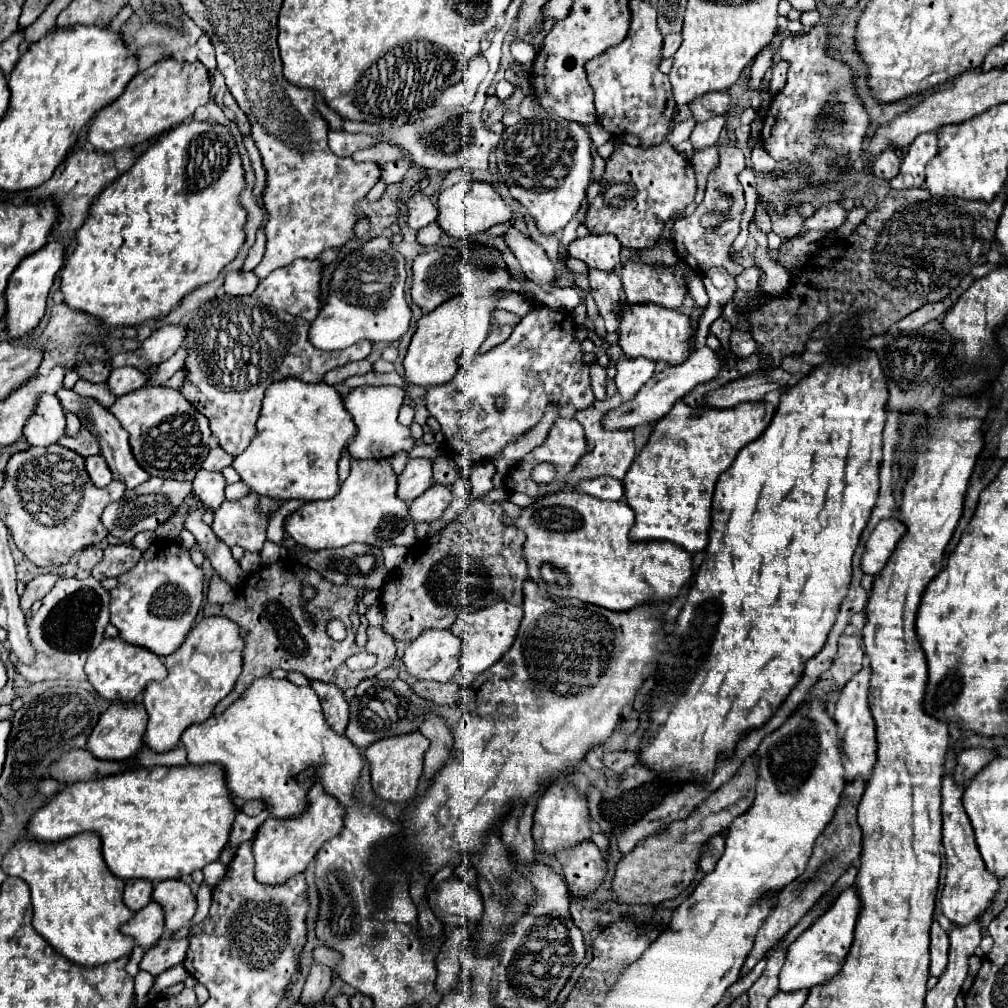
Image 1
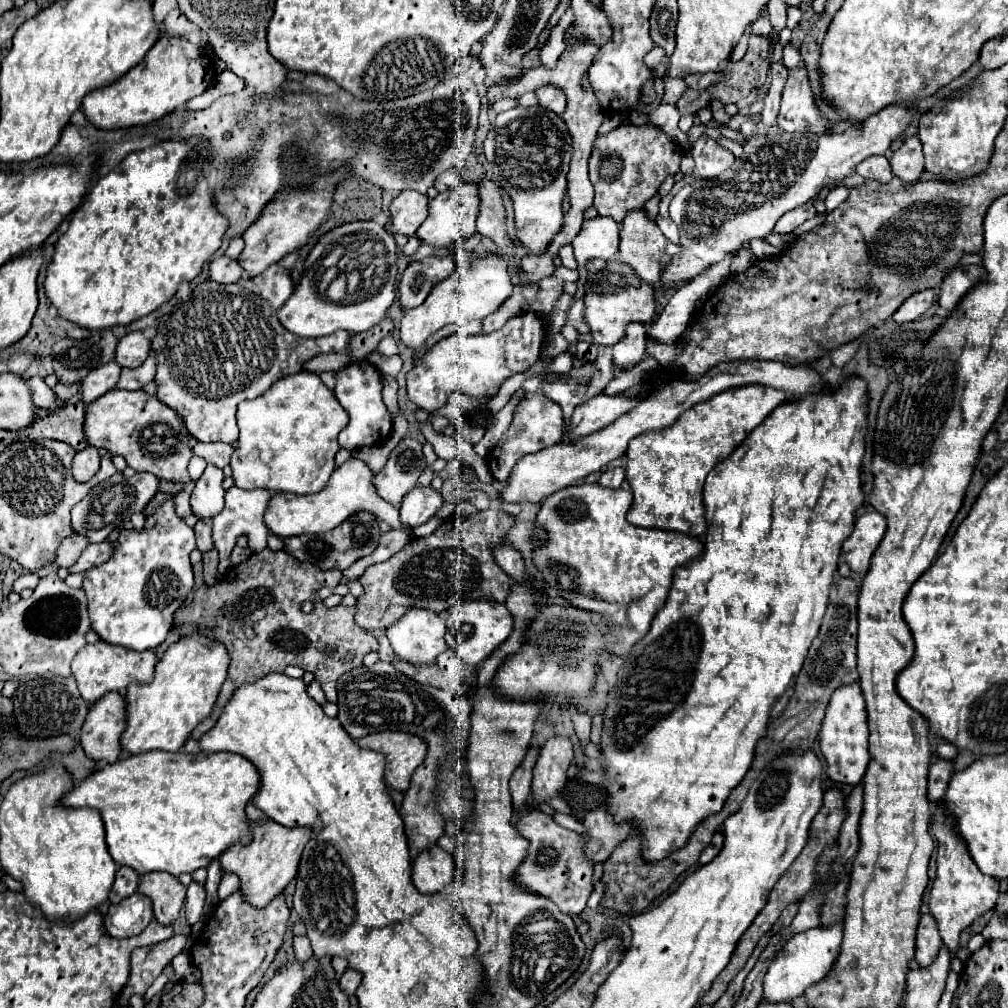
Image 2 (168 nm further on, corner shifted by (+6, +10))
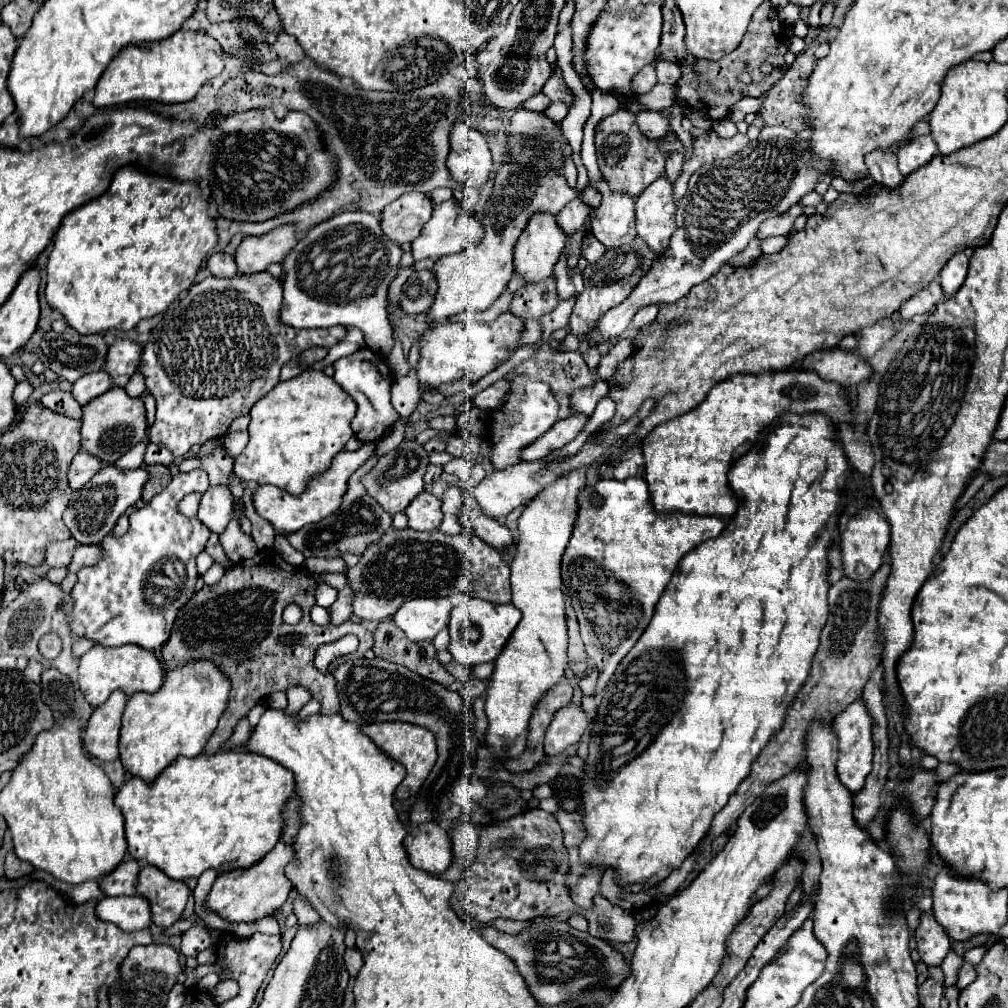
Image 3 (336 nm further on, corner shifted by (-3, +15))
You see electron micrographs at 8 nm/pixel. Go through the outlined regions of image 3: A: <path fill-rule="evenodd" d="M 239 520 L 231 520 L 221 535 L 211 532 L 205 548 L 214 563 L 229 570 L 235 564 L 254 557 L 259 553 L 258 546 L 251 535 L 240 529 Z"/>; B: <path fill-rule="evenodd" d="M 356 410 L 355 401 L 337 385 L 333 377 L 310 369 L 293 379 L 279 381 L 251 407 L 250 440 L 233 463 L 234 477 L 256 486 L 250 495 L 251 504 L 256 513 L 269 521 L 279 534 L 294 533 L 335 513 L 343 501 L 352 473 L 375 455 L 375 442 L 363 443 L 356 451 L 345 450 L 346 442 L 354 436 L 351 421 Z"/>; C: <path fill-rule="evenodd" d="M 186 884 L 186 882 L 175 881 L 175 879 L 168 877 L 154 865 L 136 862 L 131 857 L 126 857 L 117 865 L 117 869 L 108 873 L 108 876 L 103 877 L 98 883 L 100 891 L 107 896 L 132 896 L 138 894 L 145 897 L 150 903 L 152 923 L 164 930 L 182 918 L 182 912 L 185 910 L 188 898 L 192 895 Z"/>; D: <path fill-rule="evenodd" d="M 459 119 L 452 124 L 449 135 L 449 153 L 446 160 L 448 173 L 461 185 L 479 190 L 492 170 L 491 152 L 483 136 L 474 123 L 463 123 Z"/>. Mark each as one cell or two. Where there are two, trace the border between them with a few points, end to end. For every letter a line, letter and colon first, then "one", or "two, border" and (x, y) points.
A: two, border (219, 535), (219, 543), (226, 556), (234, 564)
B: two, border (344, 450), (338, 452), (329, 465), (295, 495), (274, 484), (256, 486)
C: two, border (142, 863), (138, 876), (135, 879), (135, 891), (137, 893)
D: one

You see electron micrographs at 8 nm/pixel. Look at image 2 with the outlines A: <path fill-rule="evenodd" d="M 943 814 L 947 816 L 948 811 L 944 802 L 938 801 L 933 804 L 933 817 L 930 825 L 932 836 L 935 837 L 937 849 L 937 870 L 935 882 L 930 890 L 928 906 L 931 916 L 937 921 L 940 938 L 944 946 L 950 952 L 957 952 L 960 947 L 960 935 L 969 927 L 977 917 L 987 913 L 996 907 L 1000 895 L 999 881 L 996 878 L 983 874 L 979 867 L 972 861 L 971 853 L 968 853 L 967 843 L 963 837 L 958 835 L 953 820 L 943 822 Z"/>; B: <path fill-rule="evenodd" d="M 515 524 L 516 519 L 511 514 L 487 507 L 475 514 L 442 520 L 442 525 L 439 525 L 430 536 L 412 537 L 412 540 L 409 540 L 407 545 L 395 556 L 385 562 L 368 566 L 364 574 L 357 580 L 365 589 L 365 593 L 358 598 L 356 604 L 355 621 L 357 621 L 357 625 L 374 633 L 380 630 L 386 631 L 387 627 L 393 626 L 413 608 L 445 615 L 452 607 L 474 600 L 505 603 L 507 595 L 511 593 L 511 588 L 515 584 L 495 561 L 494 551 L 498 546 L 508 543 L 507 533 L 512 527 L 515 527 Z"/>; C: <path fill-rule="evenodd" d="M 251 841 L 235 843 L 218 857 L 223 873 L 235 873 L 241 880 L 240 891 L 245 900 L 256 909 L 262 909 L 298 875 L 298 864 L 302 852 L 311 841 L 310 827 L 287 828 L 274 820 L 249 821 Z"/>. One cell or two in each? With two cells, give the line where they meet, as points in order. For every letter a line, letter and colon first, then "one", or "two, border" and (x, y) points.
A: one
B: one
C: one

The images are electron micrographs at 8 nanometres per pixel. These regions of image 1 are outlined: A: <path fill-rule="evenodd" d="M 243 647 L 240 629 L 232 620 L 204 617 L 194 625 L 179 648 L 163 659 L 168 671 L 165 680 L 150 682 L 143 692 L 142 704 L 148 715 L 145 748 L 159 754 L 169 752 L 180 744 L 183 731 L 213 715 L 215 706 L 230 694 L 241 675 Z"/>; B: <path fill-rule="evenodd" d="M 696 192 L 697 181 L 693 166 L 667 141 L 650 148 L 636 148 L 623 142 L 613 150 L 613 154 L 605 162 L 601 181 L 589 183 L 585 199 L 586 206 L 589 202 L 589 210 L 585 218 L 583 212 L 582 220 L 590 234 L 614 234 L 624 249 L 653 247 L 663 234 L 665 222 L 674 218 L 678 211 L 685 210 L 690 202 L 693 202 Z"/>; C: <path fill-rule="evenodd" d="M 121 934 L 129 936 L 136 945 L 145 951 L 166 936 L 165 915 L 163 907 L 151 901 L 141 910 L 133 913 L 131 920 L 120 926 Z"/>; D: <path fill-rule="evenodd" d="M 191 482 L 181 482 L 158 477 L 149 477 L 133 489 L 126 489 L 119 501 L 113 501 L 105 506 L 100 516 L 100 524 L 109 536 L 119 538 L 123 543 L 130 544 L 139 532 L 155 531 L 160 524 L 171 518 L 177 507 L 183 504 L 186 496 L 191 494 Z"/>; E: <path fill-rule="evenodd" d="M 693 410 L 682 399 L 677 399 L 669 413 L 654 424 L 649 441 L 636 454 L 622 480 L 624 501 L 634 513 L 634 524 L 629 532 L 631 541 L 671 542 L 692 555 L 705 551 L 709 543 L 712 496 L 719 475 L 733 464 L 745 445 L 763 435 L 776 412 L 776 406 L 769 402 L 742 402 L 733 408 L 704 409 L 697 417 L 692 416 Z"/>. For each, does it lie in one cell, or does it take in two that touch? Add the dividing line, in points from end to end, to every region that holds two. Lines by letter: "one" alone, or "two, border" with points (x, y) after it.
A: one
B: one
C: one
D: one
E: one

